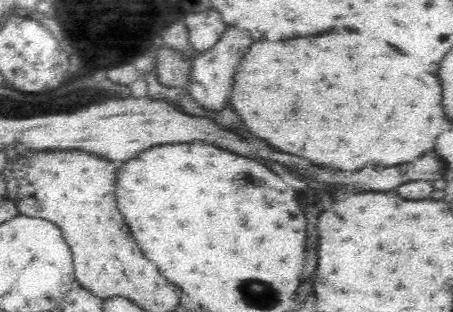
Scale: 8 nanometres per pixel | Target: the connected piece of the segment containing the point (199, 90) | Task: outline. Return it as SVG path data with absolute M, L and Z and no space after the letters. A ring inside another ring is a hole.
M227 27L219 41L211 49L200 52L192 59L191 77L189 77L191 85L187 87L187 90L202 108L219 111L219 109L227 107L227 99L231 95L236 67L251 45L253 45L253 37L249 32Z

